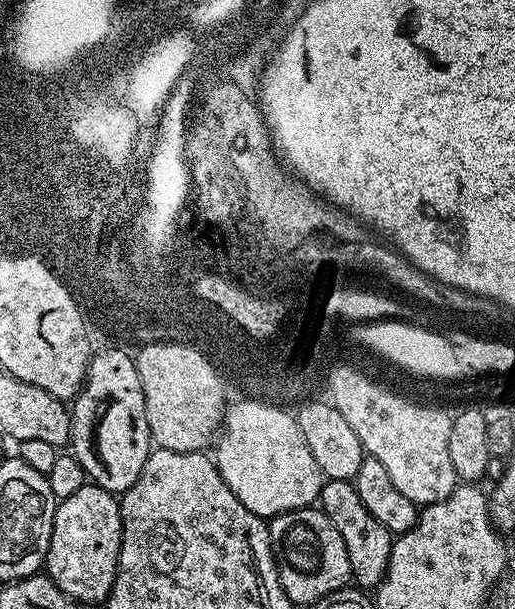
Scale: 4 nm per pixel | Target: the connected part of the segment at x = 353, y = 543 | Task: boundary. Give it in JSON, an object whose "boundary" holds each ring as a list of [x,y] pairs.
{"boundary":[[[326,479],[321,486],[319,508],[329,517],[335,530],[339,530],[347,546],[352,579],[358,580],[362,584],[358,584],[362,589],[374,589],[380,583],[386,566],[389,564],[389,554],[393,549],[394,537],[383,526],[383,522],[375,522],[375,518],[371,518],[367,506],[363,506],[355,486],[350,481]]]}

